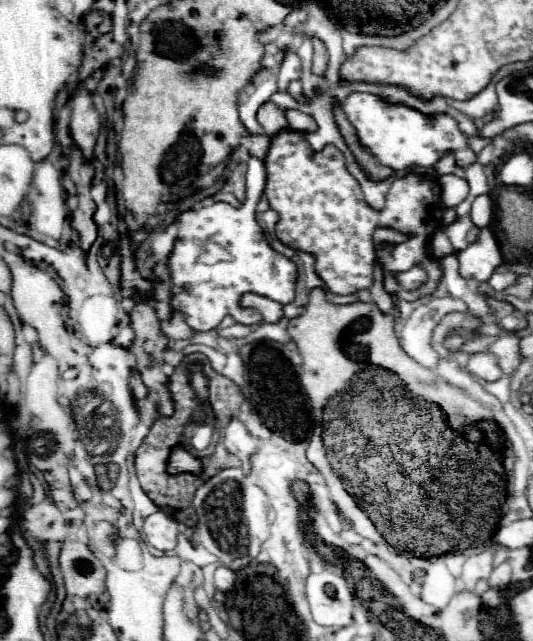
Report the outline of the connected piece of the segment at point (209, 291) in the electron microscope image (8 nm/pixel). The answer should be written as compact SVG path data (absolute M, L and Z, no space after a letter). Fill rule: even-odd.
M251 157L247 169L247 201L235 209L229 203L215 203L211 207L203 207L199 211L185 211L179 215L179 235L175 247L169 255L169 271L175 285L183 287L191 297L195 309L185 313L187 325L193 331L211 331L215 329L225 315L231 315L237 323L253 325L261 323L261 319L251 319L251 309L243 309L239 305L245 293L257 293L269 297L277 303L291 303L295 297L295 281L297 267L287 257L279 255L269 247L263 237L259 223L255 221L256 207L265 189L267 173L261 159ZM208 239L219 243L223 249L231 253L231 261L219 261L217 265L201 267L199 255Z

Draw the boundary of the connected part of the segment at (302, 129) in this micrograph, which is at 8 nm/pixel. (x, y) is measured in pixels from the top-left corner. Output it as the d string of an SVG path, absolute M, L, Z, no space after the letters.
M287 109L285 111L285 119L287 119L289 127L293 131L299 131L299 133L311 133L311 131L317 129L315 127L315 121L309 115L305 115L301 111L295 111L295 109Z

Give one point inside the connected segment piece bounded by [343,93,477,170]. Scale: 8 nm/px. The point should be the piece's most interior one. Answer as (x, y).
(394, 134)

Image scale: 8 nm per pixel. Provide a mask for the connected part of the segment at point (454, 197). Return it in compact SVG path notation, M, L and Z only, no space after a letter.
M445 175L439 179L441 185L441 201L445 207L457 207L467 197L467 183L461 177Z

